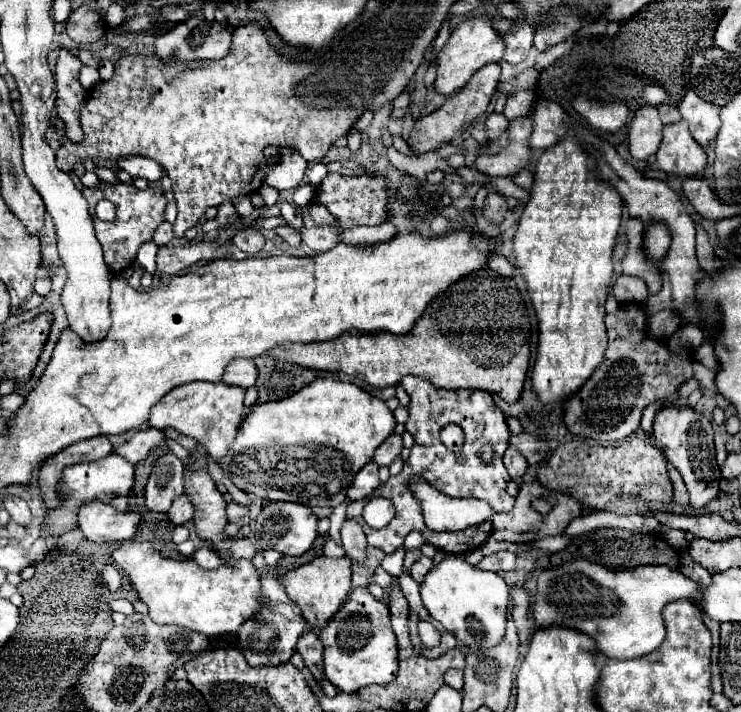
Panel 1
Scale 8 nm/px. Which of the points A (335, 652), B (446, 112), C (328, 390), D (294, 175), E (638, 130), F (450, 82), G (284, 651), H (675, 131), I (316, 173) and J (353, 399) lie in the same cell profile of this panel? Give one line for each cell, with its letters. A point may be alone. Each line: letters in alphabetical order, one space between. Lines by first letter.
A
B
C J
D
E
F
G
H
I

